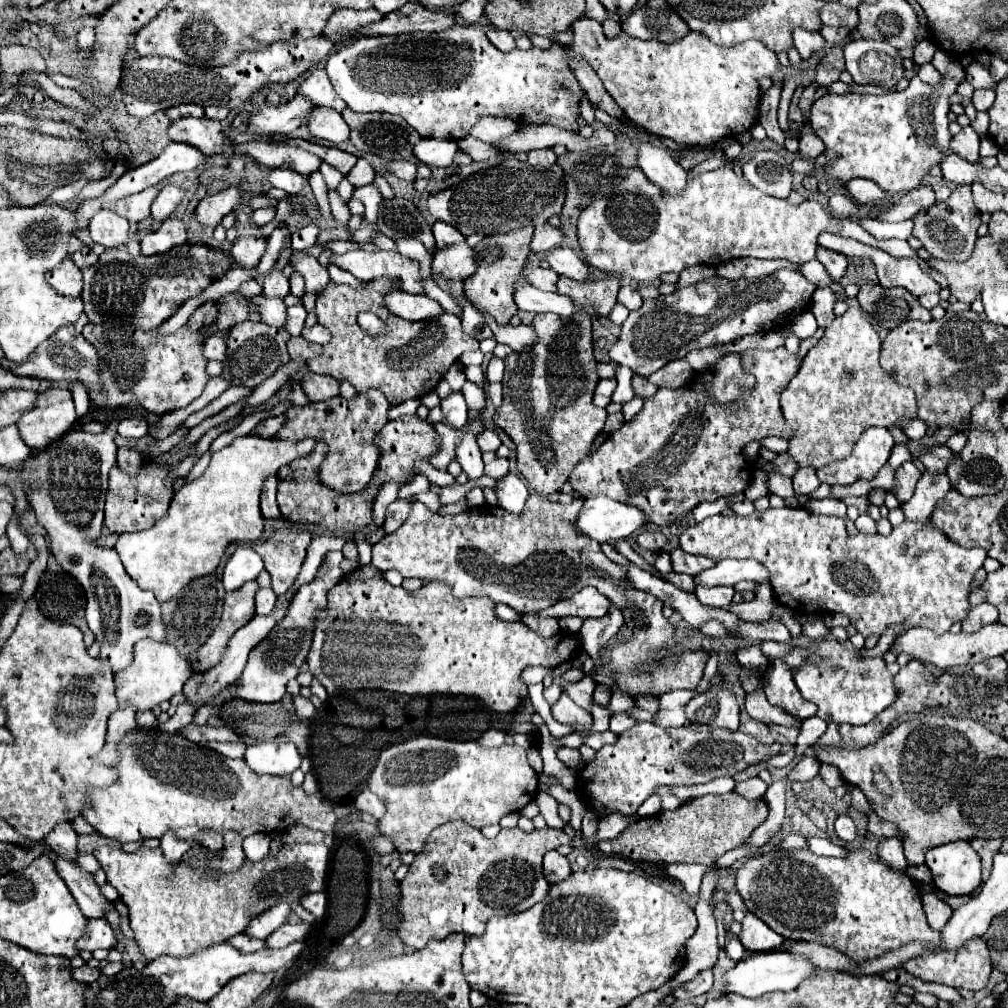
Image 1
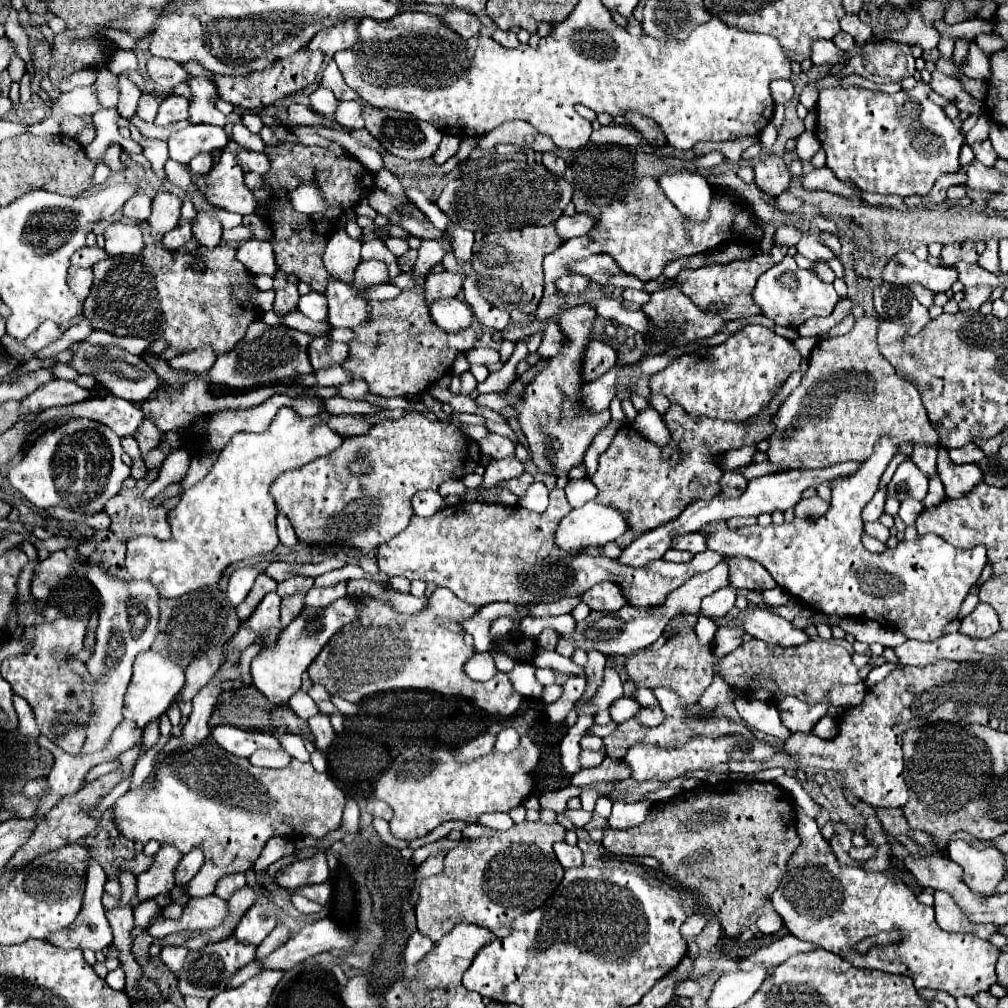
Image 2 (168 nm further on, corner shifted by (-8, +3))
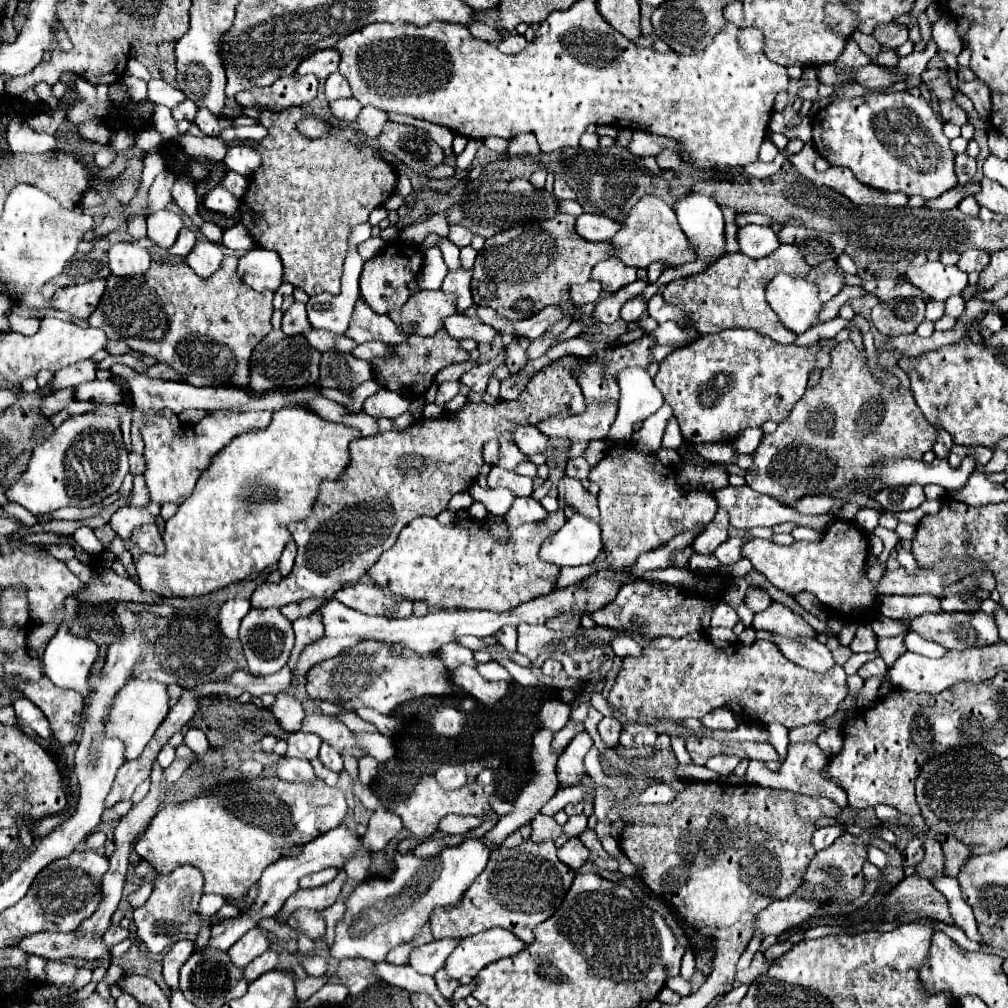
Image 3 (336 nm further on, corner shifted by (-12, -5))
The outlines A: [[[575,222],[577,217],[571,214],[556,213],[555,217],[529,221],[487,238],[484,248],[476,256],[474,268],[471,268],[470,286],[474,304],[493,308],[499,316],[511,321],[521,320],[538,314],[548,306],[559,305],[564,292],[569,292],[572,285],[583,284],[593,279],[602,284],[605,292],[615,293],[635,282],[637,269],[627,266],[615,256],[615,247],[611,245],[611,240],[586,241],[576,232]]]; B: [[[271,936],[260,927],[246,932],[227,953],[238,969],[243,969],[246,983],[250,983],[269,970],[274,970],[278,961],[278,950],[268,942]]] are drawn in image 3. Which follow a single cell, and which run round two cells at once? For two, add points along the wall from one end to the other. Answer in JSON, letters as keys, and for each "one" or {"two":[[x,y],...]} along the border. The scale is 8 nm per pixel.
{"A":{"two":[[614,256],[612,255],[598,261],[590,272],[591,278]]},"B":{"two":[[272,947],[257,957],[242,968]]}}

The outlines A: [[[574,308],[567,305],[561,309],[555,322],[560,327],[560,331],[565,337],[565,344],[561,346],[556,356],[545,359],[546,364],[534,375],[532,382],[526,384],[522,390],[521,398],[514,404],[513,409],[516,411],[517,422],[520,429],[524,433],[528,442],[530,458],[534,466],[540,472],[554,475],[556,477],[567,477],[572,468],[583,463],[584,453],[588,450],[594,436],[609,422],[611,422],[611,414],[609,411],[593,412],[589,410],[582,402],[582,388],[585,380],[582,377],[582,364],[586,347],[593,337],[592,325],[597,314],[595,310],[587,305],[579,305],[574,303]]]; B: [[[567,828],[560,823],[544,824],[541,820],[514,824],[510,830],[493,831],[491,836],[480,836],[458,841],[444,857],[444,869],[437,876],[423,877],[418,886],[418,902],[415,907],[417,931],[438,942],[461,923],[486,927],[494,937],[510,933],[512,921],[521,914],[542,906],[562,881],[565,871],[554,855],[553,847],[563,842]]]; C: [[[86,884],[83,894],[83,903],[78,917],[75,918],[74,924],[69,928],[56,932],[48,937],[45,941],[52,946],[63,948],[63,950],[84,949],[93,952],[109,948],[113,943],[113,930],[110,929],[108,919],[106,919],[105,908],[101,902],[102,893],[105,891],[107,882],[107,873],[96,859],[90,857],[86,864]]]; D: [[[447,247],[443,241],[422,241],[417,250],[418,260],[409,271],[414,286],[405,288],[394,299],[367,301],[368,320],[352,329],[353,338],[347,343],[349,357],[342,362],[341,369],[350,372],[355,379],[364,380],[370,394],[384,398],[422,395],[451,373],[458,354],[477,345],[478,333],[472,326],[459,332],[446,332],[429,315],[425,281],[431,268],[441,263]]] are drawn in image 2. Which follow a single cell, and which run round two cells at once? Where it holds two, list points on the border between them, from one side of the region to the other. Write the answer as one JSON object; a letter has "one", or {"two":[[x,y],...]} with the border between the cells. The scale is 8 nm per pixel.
{"A":"one","B":"one","C":"one","D":"one"}

